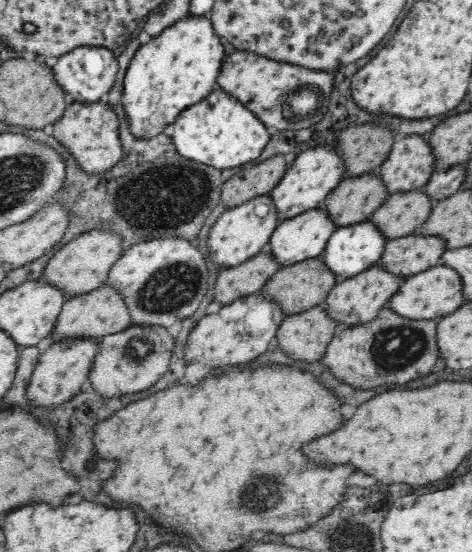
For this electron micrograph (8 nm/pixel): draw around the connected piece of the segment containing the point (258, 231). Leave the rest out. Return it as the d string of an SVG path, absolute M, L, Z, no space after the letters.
M270 194L254 196L240 206L227 208L210 229L207 242L210 250L210 262L220 268L241 265L249 258L268 248L274 229L280 224L279 214Z

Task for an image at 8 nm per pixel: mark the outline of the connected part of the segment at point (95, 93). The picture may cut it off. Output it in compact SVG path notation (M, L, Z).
M83 46L71 50L62 58L58 58L58 62L54 66L54 78L66 90L66 93L74 96L74 101L90 103L106 97L115 83L118 69L118 59L109 48Z

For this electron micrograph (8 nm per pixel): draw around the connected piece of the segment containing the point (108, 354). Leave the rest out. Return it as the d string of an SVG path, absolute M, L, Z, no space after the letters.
M132 324L126 330L101 337L100 341L87 388L108 398L146 390L156 384L166 374L175 347L175 338L158 324Z

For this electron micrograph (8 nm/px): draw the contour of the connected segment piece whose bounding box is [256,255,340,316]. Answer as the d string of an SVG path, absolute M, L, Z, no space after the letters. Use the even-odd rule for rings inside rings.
M322 256L306 259L305 261L284 265L278 272L274 273L269 281L263 286L260 292L275 300L286 316L304 312L316 305L323 305L330 290L336 286L340 278L330 270L330 267L324 262Z

